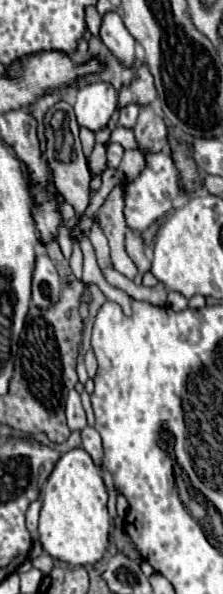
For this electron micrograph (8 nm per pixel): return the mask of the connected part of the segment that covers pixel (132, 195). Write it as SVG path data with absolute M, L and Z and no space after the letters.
M143 151L145 157L145 167L143 171L131 181L127 183L125 189L125 221L129 229L139 229L145 231L147 227L151 227L157 219L165 217L167 213L173 211L173 199L177 195L181 195L181 187L179 187L179 169L175 167L175 161L171 159L171 153L147 153Z

